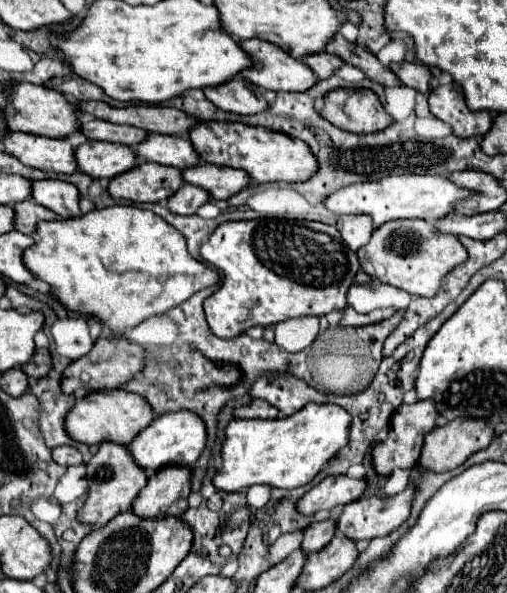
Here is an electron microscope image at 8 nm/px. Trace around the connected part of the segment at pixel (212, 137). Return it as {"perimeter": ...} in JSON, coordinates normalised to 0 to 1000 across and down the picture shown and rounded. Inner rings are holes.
{"perimeter":[[[393,206],[393,212],[373,223],[373,233],[404,273],[487,287],[487,293],[495,293],[495,300],[511,310],[602,307],[606,300],[625,293],[629,280],[629,270],[602,239],[527,216],[503,216],[467,206]]]}

